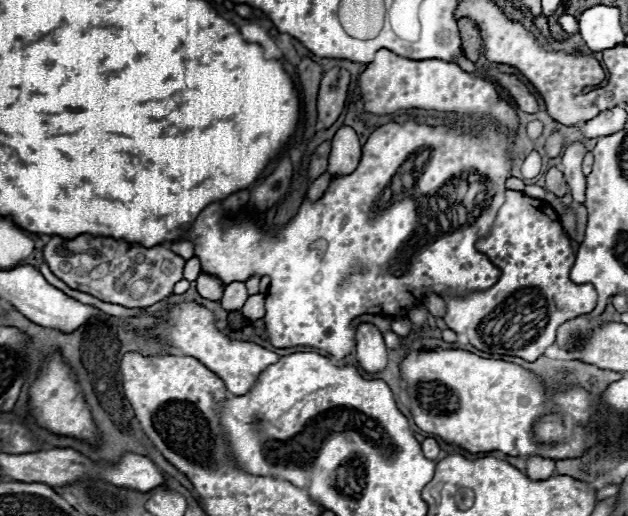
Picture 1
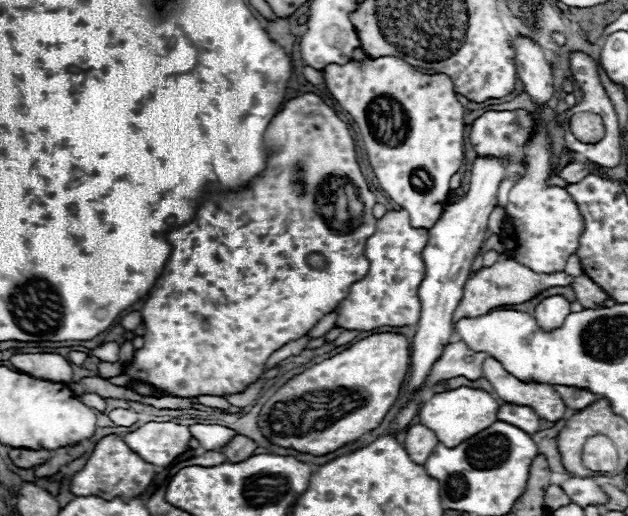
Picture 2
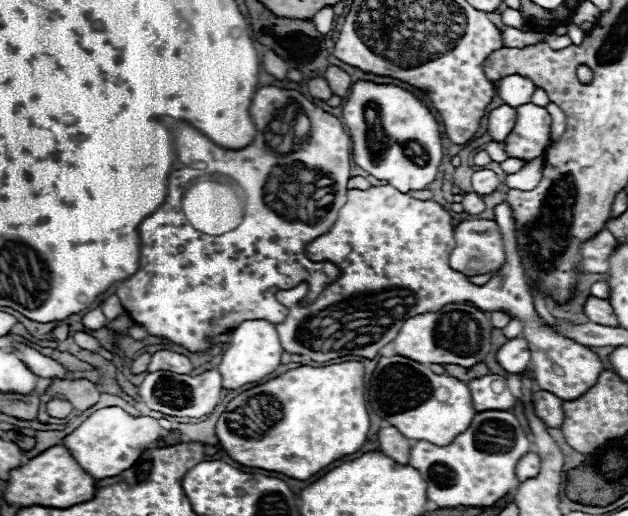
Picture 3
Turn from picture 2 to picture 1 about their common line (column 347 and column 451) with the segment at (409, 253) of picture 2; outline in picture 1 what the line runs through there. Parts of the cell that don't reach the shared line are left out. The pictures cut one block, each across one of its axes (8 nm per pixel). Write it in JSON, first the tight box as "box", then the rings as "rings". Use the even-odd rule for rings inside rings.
{"box":[444,190,596,362],"rings":[[[506,190],[506,202],[498,210],[492,232],[478,242],[478,250],[484,252],[494,266],[502,270],[500,280],[484,290],[472,292],[468,296],[452,296],[444,298],[448,312],[444,322],[450,330],[458,334],[466,334],[470,344],[482,352],[490,354],[506,354],[520,356],[528,362],[534,362],[544,354],[548,346],[554,344],[556,328],[564,324],[568,318],[576,318],[580,314],[588,314],[596,306],[596,290],[592,284],[574,284],[570,280],[570,270],[574,266],[574,250],[570,246],[570,238],[564,234],[562,224],[554,208],[550,208],[544,200],[530,198],[524,192]]]}

